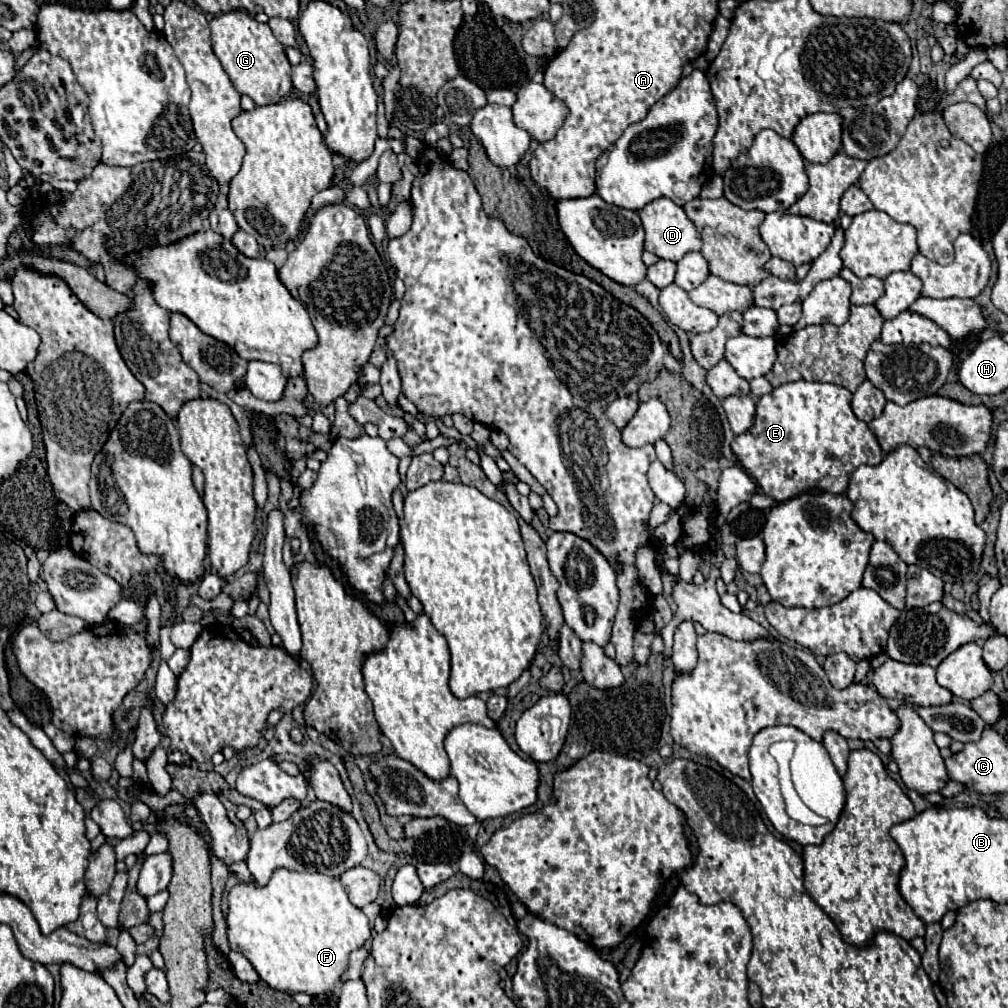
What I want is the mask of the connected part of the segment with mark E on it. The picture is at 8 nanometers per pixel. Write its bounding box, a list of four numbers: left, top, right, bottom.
[732,381,882,503]

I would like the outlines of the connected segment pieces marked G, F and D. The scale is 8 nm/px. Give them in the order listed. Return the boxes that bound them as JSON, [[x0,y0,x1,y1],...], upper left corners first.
[[210,11,290,105],[228,869,372,997],[638,197,702,261]]

